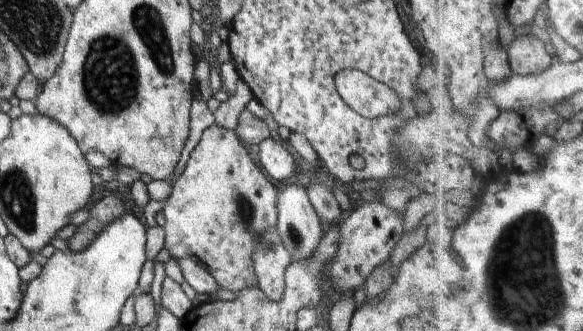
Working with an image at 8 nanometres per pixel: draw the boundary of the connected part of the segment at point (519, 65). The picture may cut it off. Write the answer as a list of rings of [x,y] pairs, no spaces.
[[[521,36],[515,39],[510,48],[512,70],[521,76],[535,76],[553,66],[555,57],[551,56],[541,38]]]

